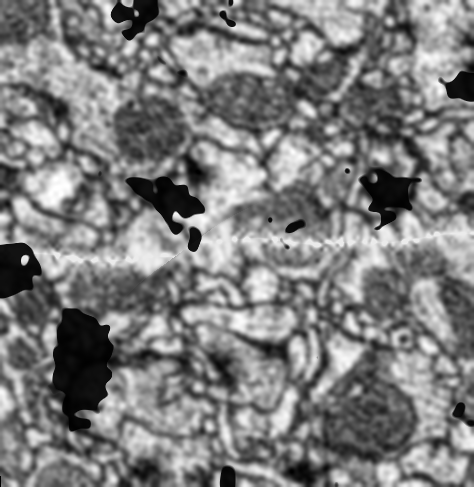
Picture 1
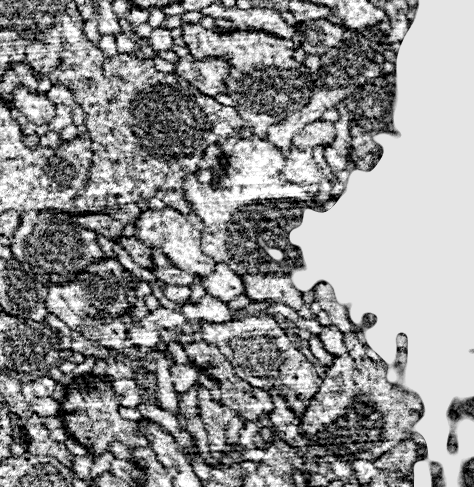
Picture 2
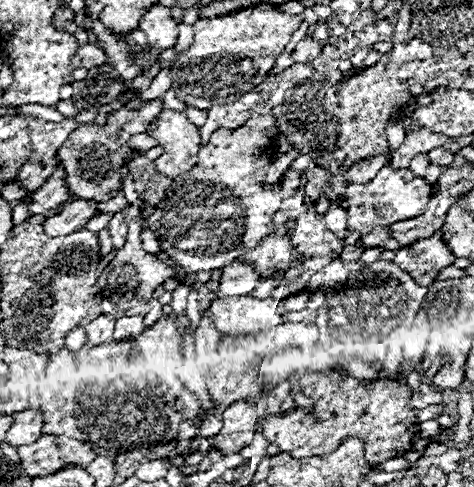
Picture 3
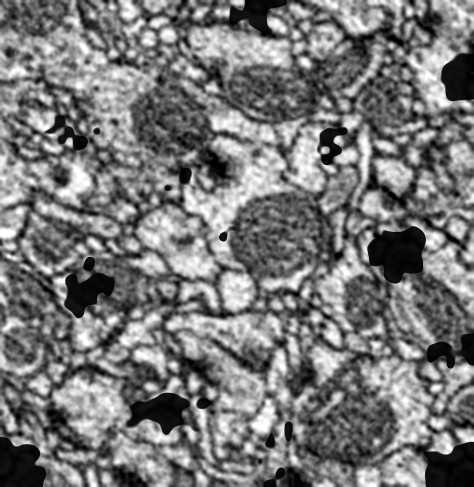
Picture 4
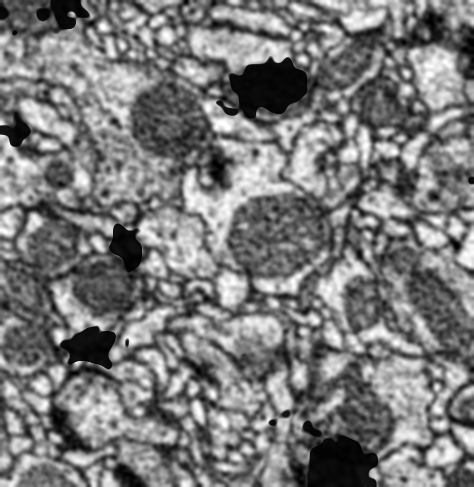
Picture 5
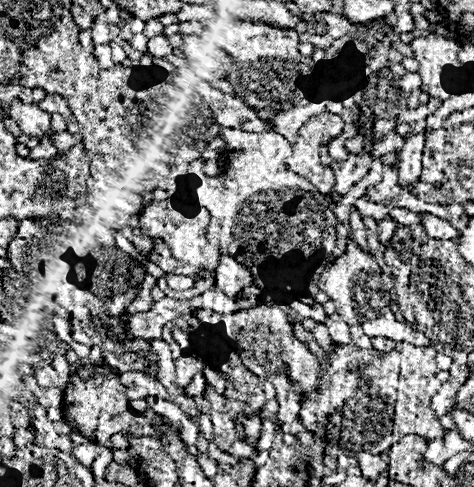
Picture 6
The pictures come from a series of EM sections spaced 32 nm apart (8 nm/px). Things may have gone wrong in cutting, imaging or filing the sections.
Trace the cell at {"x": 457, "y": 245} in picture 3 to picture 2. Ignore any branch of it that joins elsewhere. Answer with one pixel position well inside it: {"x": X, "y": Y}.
{"x": 7, "y": 223}

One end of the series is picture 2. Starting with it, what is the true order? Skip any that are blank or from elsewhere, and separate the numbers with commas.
2, 6, 5, 4, 1, 3

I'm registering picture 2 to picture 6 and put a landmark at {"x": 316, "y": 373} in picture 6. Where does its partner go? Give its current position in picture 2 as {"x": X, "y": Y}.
{"x": 311, "y": 382}

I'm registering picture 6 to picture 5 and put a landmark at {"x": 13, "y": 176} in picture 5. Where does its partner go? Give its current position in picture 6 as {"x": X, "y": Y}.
{"x": 8, "y": 185}

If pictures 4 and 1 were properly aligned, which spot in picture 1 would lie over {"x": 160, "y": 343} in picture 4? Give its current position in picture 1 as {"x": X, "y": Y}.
{"x": 179, "y": 336}

